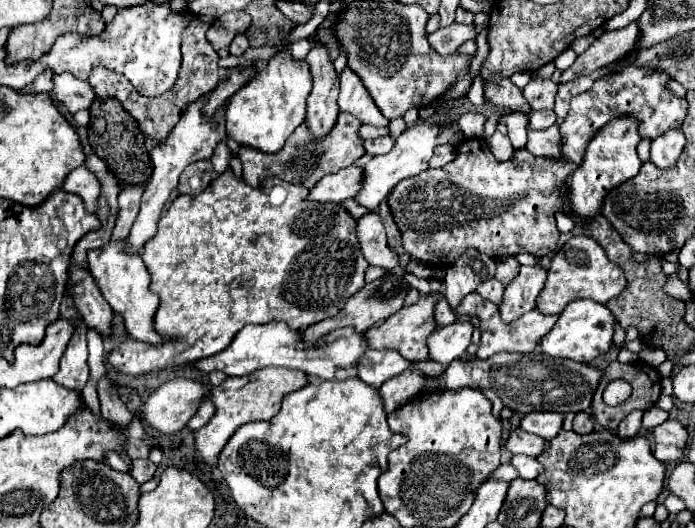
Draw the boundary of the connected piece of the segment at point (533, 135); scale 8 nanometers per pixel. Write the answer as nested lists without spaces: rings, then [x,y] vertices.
[[[553,124],[547,130],[529,130],[525,148],[535,156],[555,156],[559,160],[559,156],[563,156],[561,146],[563,144],[559,140],[559,126]]]

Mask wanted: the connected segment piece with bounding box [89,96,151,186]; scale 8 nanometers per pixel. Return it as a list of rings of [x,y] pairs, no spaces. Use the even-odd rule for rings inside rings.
[[[95,96],[95,104],[91,104],[89,112],[91,116],[101,116],[107,120],[107,130],[101,136],[89,136],[89,144],[95,150],[95,154],[107,160],[109,170],[115,172],[115,176],[123,186],[145,182],[147,176],[151,174],[151,164],[149,164],[149,152],[145,146],[145,136],[139,132],[135,118],[129,112],[125,112],[123,106],[115,102],[115,98],[99,100],[99,96]]]

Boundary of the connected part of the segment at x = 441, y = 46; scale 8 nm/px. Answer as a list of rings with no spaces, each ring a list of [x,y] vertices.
[[[455,22],[455,24],[449,24],[447,28],[439,28],[437,32],[433,32],[429,36],[429,42],[439,54],[453,54],[465,40],[471,40],[475,36],[477,36],[477,32],[473,26]]]

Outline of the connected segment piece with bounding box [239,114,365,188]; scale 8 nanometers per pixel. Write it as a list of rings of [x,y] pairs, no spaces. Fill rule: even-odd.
[[[341,114],[337,118],[337,124],[335,128],[331,130],[329,136],[325,138],[313,138],[307,128],[301,124],[299,128],[295,128],[295,132],[287,138],[287,144],[285,148],[281,148],[275,156],[267,156],[267,154],[261,154],[261,152],[255,152],[251,148],[241,148],[239,150],[239,159],[243,164],[243,180],[249,184],[249,186],[259,186],[263,180],[267,178],[281,178],[281,180],[287,180],[287,182],[293,182],[293,184],[303,184],[305,188],[311,188],[315,186],[325,174],[333,174],[333,172],[339,172],[341,168],[347,168],[351,166],[357,158],[361,158],[365,154],[363,150],[363,140],[357,136],[357,128],[359,128],[359,120],[355,120],[353,116],[347,116],[347,114]]]

